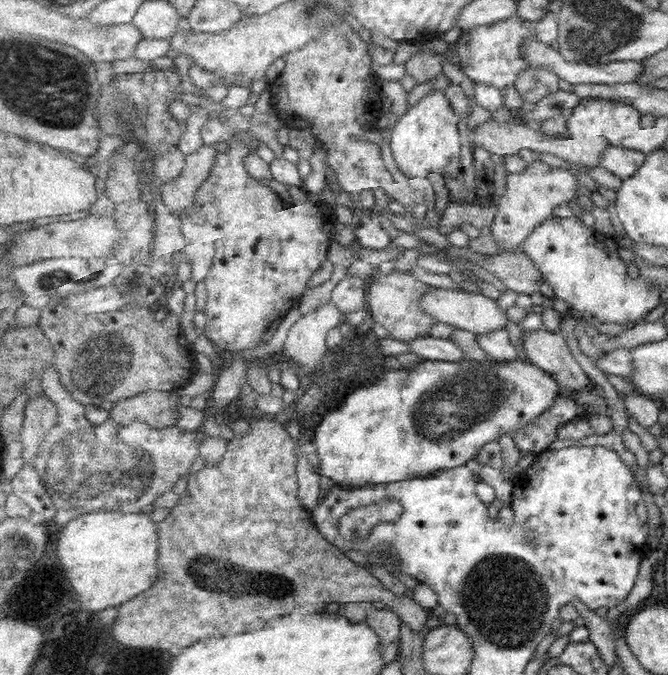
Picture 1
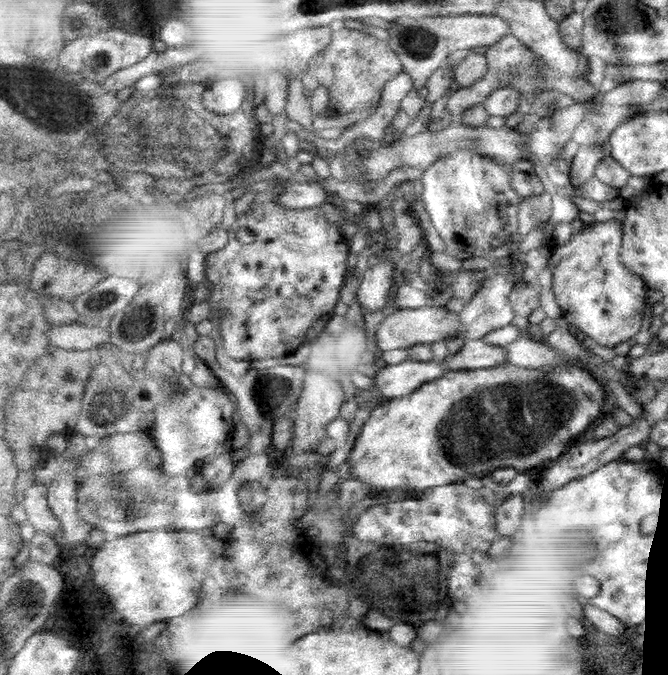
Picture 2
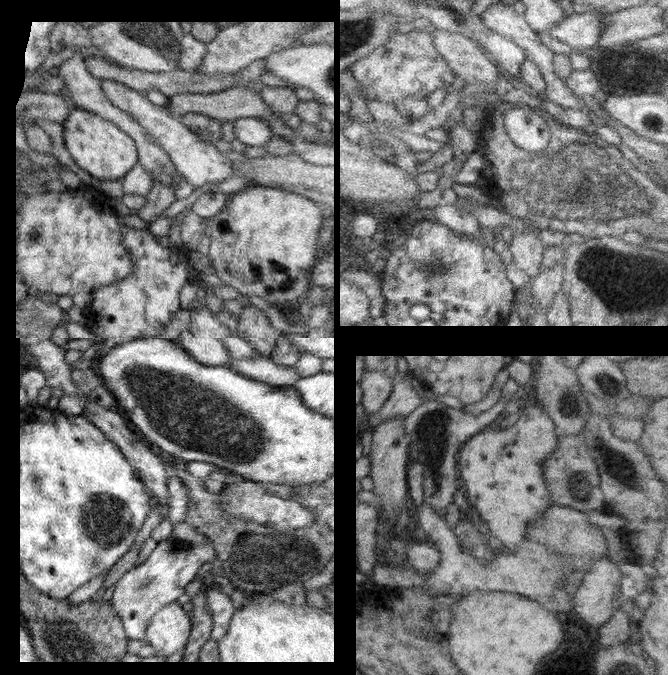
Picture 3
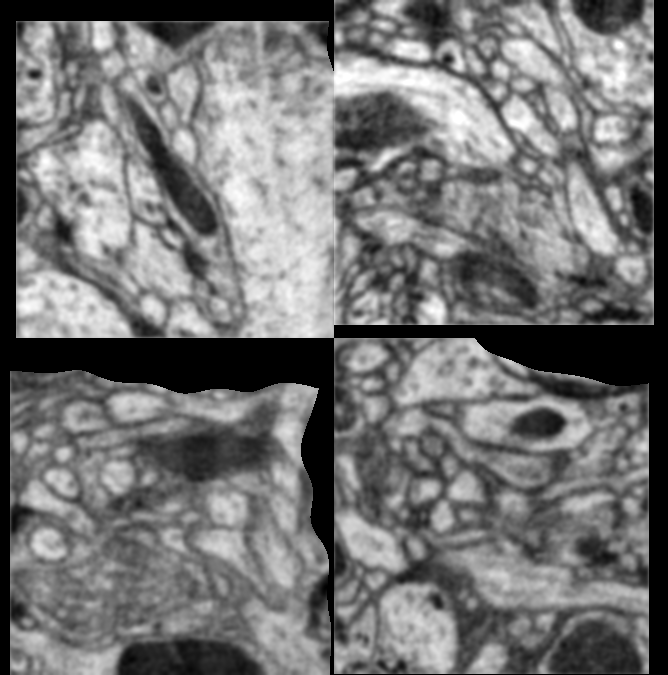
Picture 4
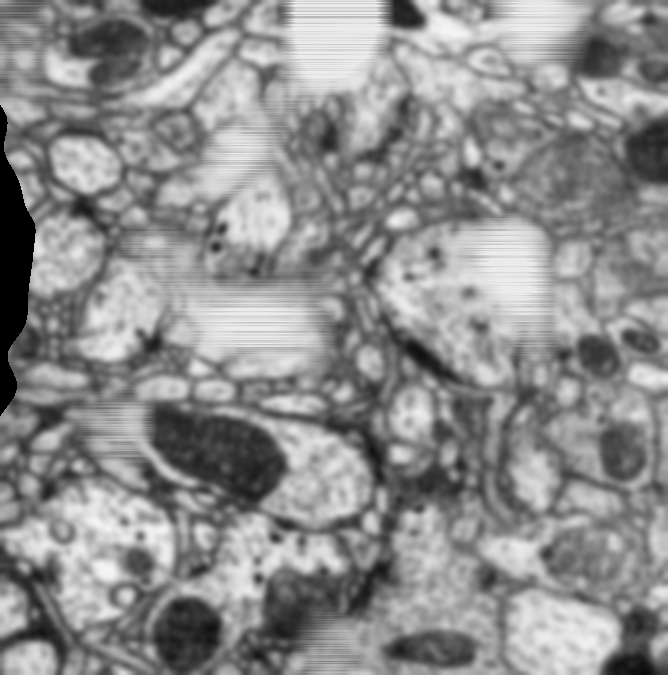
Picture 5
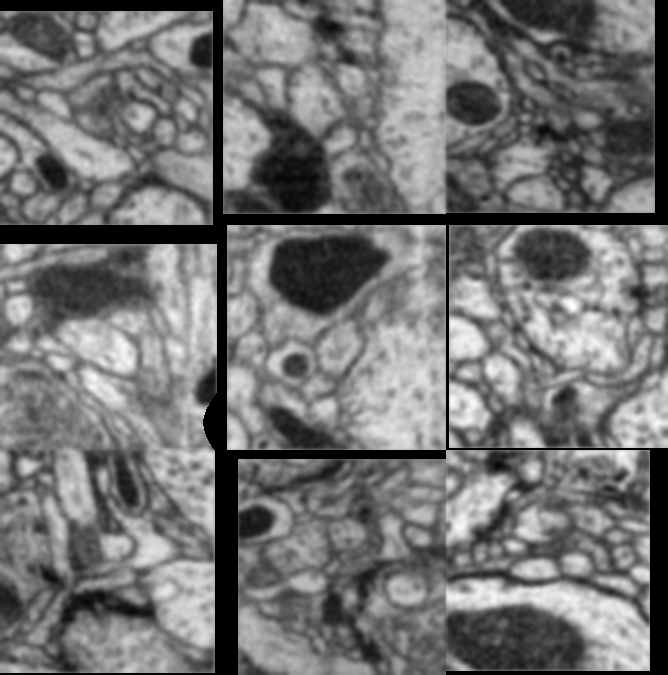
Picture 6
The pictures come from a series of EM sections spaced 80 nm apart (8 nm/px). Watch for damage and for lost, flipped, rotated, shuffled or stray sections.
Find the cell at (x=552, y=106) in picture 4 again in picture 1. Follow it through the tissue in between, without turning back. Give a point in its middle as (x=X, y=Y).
(x=350, y=296)

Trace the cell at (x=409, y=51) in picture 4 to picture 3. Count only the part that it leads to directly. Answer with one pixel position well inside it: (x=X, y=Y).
(x=204, y=347)

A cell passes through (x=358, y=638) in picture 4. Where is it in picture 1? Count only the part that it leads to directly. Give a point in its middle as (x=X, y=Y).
(x=584, y=267)

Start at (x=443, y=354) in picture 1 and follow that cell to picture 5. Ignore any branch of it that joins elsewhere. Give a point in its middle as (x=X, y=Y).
(x=292, y=404)

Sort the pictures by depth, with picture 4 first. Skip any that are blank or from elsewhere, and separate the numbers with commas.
4, 6, 3, 2, 5, 1

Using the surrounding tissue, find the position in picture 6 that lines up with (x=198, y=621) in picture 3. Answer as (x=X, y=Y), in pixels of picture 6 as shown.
(x=580, y=197)

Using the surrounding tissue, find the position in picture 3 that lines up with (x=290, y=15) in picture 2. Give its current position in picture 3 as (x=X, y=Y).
(x=476, y=33)

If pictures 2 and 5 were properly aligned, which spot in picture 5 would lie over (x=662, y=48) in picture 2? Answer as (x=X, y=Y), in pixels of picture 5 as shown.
(x=68, y=70)

